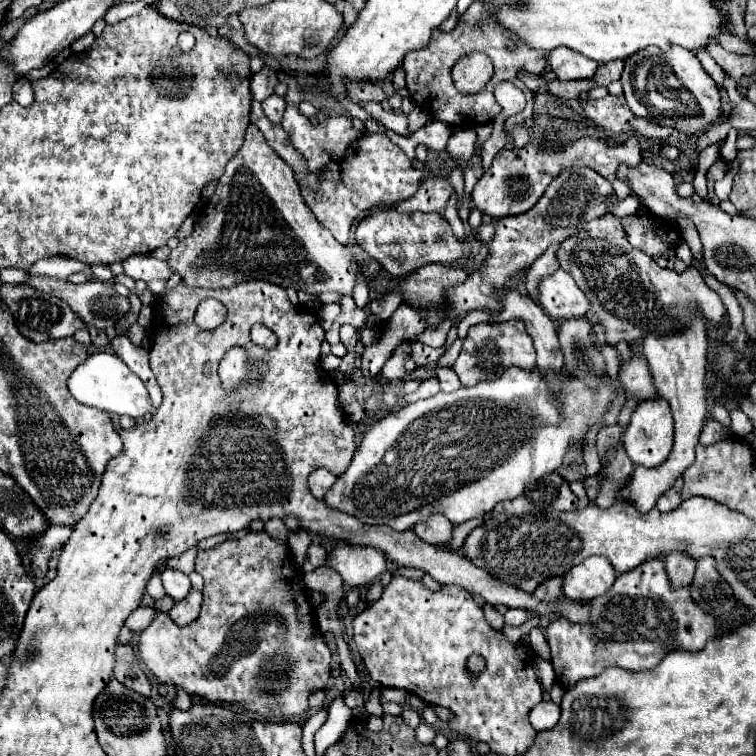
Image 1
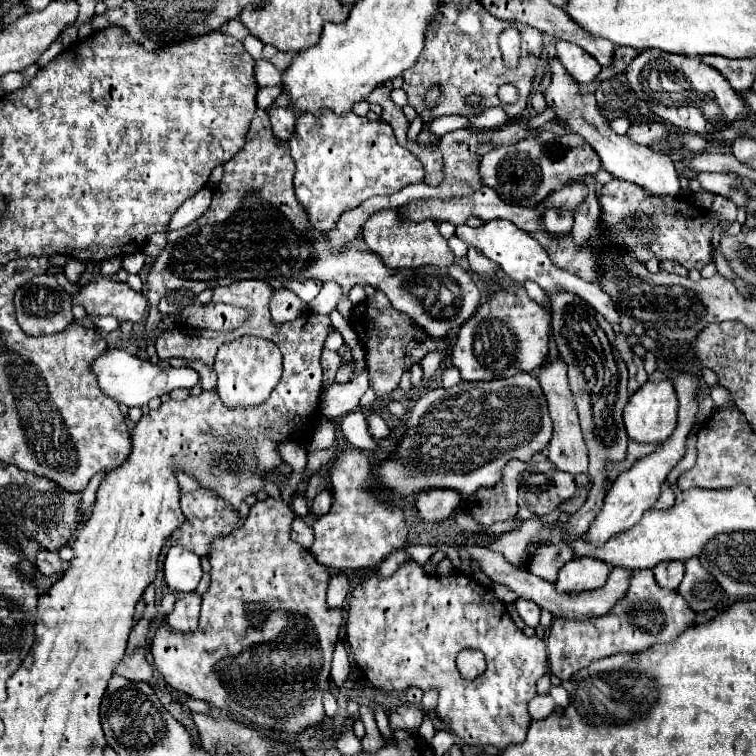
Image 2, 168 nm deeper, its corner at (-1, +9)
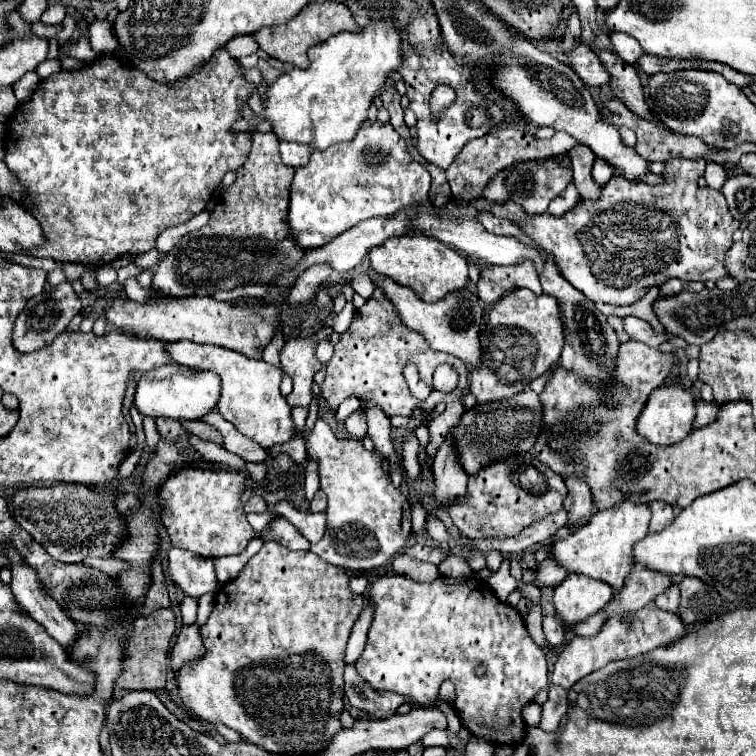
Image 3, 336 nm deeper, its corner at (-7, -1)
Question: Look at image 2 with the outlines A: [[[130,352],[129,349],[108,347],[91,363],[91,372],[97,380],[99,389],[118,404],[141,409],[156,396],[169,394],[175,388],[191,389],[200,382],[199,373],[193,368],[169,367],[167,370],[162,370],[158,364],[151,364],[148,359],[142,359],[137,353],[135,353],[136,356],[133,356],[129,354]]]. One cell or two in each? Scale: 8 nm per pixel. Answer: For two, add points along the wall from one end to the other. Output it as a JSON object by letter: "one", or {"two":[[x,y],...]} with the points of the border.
{"A":"one"}

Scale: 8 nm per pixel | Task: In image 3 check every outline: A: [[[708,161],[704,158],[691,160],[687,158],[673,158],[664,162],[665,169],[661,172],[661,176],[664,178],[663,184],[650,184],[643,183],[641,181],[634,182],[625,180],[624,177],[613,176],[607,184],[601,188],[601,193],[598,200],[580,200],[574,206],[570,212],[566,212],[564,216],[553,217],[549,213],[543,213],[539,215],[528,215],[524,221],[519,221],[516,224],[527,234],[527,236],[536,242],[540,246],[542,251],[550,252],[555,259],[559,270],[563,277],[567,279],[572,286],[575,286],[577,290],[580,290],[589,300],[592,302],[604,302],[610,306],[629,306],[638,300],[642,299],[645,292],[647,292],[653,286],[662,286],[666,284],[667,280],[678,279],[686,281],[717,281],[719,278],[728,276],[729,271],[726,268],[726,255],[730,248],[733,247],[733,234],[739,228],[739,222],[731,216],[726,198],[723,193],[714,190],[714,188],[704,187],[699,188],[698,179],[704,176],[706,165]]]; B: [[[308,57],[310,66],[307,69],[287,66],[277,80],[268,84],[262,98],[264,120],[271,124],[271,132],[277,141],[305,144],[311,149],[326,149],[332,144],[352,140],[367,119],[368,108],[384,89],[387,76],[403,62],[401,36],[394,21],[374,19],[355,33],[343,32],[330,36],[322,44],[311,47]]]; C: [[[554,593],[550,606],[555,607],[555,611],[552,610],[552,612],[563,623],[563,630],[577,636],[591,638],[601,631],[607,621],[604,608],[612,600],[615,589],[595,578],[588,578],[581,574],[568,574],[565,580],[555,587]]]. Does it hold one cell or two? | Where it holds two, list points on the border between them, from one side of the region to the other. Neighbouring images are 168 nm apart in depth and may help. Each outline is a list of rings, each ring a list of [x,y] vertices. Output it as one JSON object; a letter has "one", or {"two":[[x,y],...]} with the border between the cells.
{"A":"one","B":"one","C":{"two":[[603,611],[601,609],[582,621],[573,624],[563,623]]}}

